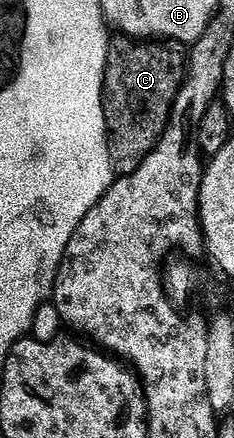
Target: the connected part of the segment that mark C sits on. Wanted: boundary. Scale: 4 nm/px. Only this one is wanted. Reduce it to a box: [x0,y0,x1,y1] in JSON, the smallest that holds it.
[102,36,188,176]

